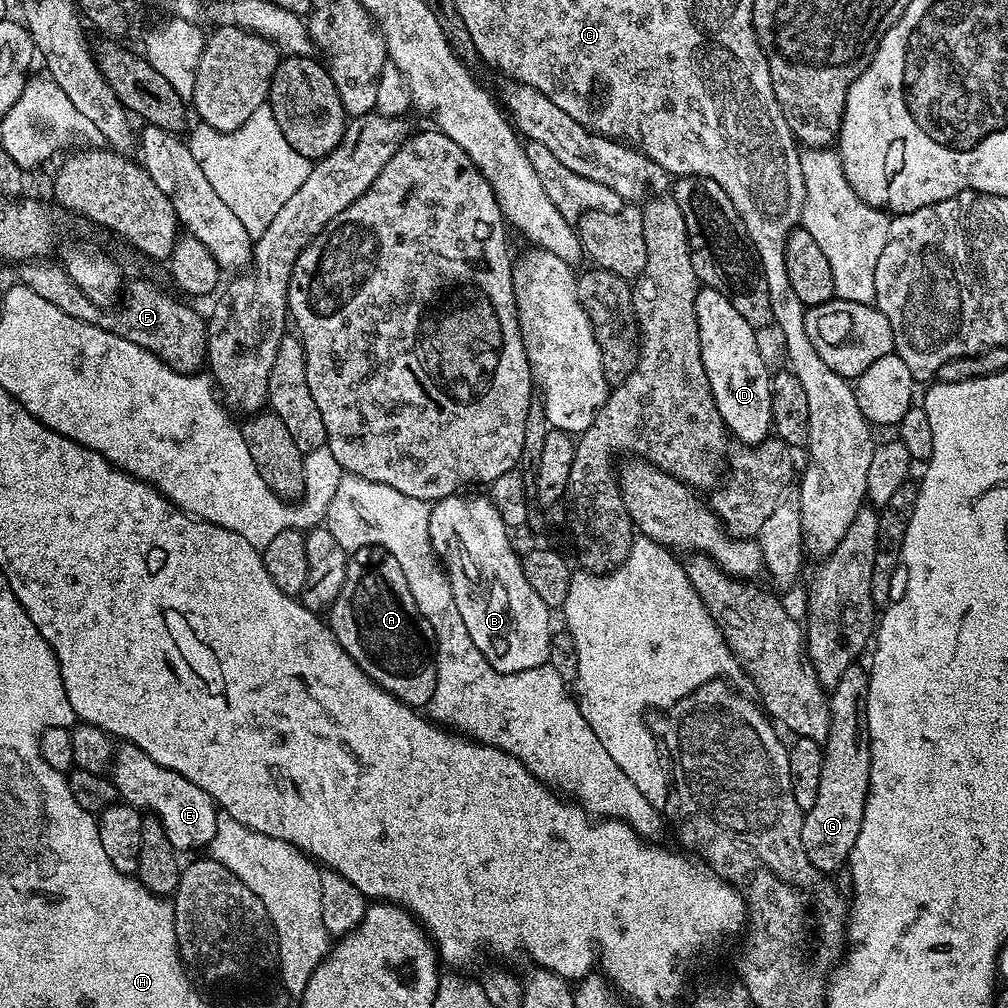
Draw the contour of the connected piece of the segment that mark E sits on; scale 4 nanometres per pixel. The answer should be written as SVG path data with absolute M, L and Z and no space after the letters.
M121 743L112 758L110 779L123 803L159 818L162 830L166 830L170 838L170 846L174 846L177 853L196 854L199 848L207 849L211 845L221 813L210 794L206 794L202 786L194 786L190 778L182 778L174 770L158 766L158 762L154 762L150 754L138 750L138 746Z

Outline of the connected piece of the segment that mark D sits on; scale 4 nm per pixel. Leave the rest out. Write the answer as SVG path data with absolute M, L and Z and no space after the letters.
M701 287L698 298L694 302L694 310L698 314L698 338L702 346L702 362L706 370L706 378L710 382L710 390L714 394L714 402L718 406L718 414L722 418L724 427L728 429L733 437L736 436L742 440L741 443L747 445L760 444L761 441L769 439L770 433L773 431L772 427L772 376L768 372L768 364L764 361L764 356L760 353L760 344L756 341L758 336L757 329L750 326L750 322L746 322L746 318L742 318L742 314L738 314L738 310L734 310L734 306L730 302L730 298L725 292L720 292L717 288Z

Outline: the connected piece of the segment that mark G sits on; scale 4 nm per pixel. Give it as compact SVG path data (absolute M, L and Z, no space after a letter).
M857 662L842 674L838 686L831 689L828 709L830 710L830 730L828 737L822 741L824 761L822 762L822 778L818 782L818 799L810 810L804 813L802 822L802 846L810 858L810 862L822 874L835 874L839 868L849 863L856 851L858 834L862 830L862 818L866 810L866 802L870 799L870 785L874 780L874 757L870 726L866 722L866 702L868 701L869 669Z

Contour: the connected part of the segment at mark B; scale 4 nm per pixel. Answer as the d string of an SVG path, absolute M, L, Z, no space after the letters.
M468 494L447 496L435 501L431 505L432 513L430 514L430 540L440 563L444 565L444 570L448 573L448 581L454 590L454 602L458 602L458 610L462 614L462 622L466 622L466 630L470 630L470 638L474 638L474 646L478 646L478 650L482 650L486 662L490 662L490 666L494 666L494 670L499 672L521 672L522 670L537 668L539 664L546 664L548 663L548 651L550 650L550 642L554 631L552 620L548 617L551 616L550 609L546 606L546 602L542 602L542 598L538 598L534 586L530 586L530 582L526 582L524 561L521 553L519 551L516 553L516 548L512 545L511 538L508 537L511 536L510 530L502 522L502 514L498 514L498 510L492 505L491 499L487 495L464 495Z

